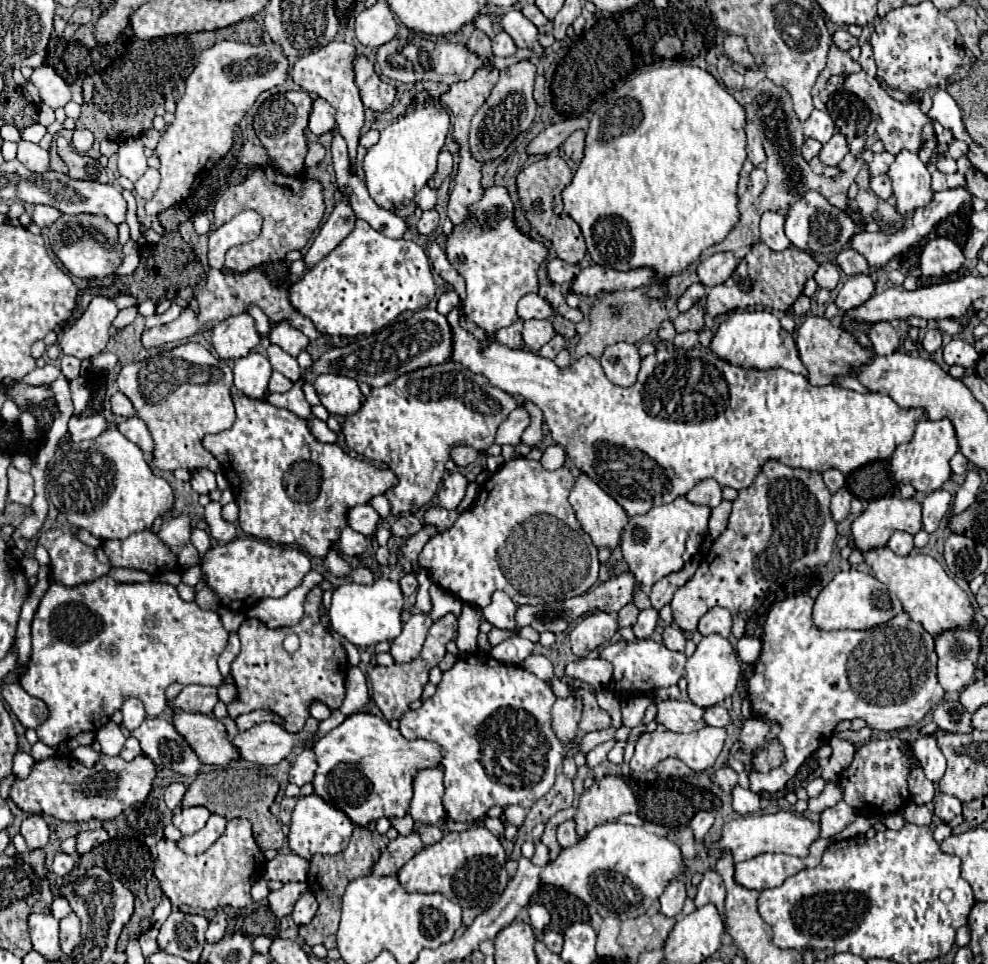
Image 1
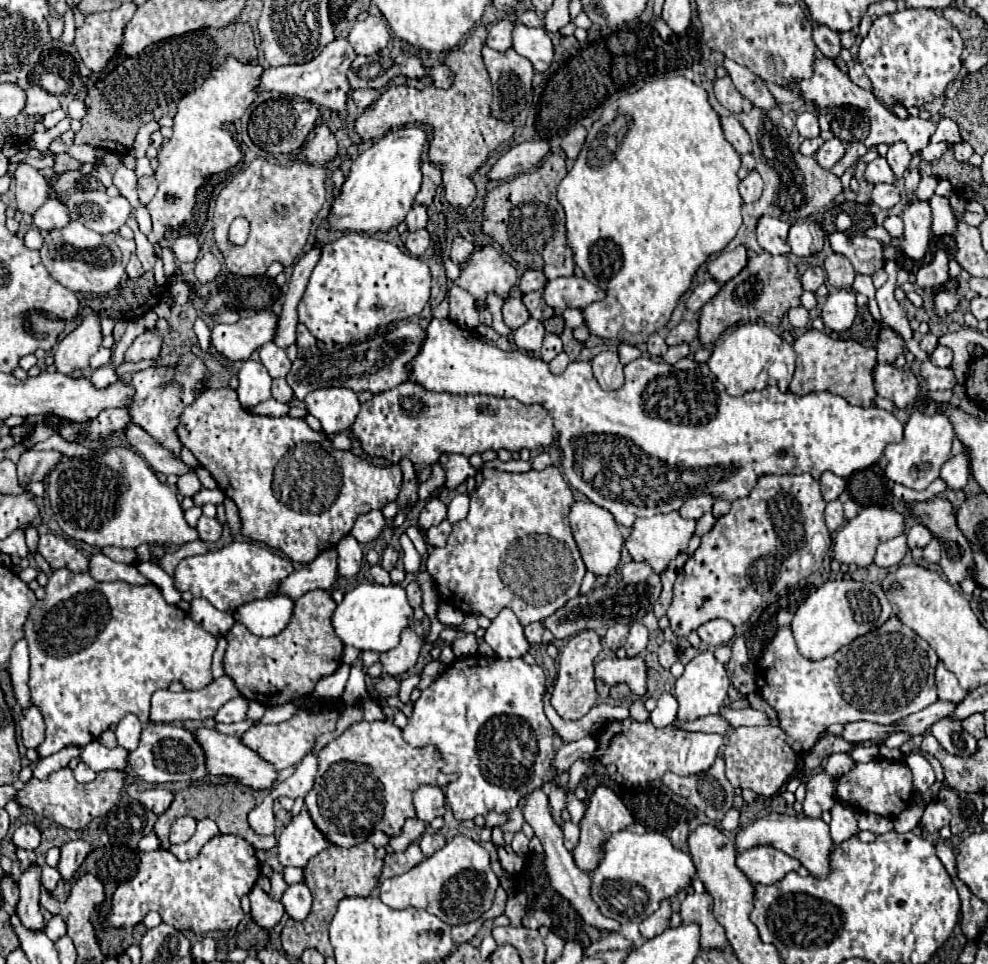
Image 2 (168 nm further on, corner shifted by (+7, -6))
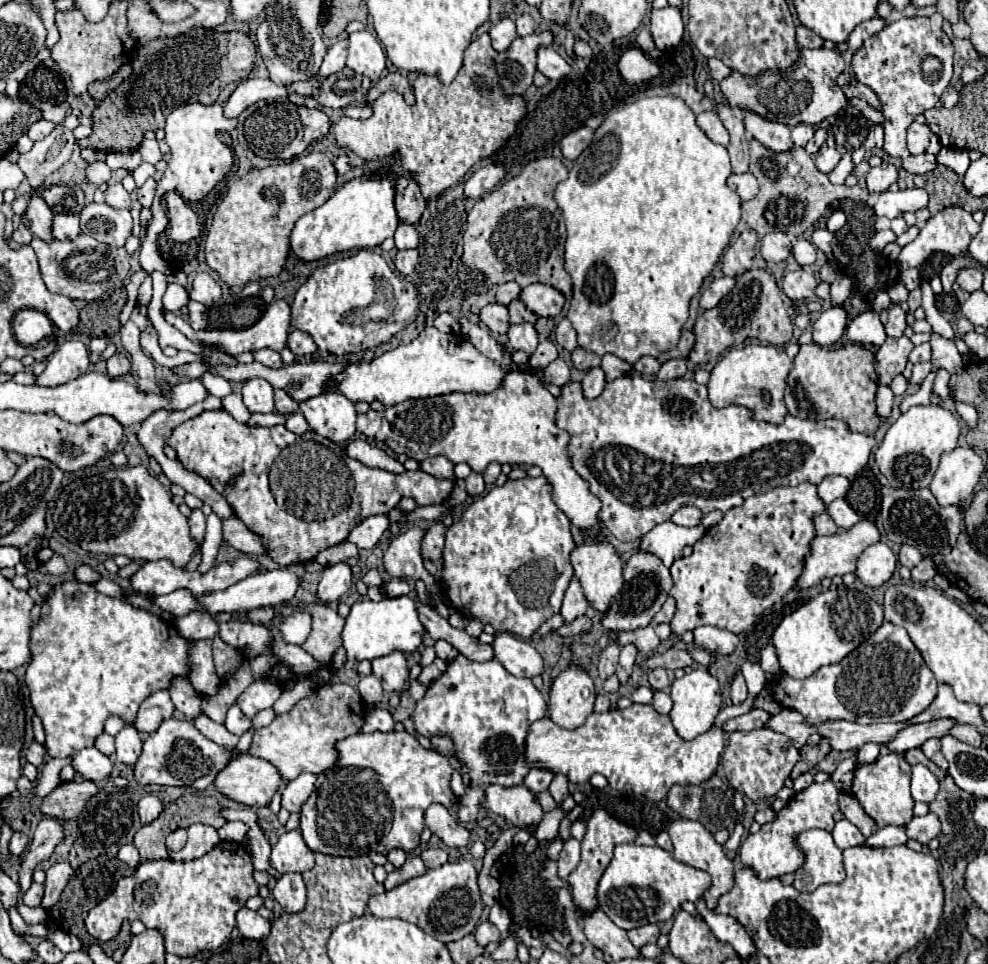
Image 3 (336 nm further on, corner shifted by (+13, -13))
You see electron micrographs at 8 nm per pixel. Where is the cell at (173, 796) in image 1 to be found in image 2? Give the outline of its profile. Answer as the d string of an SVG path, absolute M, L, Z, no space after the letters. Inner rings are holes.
M153 788L153 790L141 792L139 802L143 802L143 806L147 806L157 816L161 816L171 806L173 794L169 790L165 790L165 788Z

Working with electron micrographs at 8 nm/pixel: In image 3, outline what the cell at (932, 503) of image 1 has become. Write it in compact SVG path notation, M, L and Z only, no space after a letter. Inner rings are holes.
M903 545L899 551L899 563L907 569L913 569L921 559L923 559L923 555L917 549L913 549L911 545Z

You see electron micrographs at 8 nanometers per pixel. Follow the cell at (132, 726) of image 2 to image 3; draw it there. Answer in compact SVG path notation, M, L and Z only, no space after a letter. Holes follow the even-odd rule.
M127 725L115 735L115 743L117 743L117 761L125 765L135 765L141 755L141 737L137 729Z

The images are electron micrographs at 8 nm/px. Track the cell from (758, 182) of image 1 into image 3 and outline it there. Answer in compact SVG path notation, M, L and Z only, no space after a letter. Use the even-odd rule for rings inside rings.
M751 171L741 173L741 175L731 173L731 177L727 179L727 185L739 193L741 201L749 201L749 199L753 199L753 197L757 195L757 189L759 189L759 187L757 187L757 179L753 177Z

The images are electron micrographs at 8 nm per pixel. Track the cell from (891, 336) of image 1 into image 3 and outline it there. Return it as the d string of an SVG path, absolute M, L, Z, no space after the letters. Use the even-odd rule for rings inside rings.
M887 337L883 347L877 351L877 361L875 361L875 371L879 375L879 381L883 385L891 385L895 375L901 375L907 363L907 357L913 349L913 343L909 341L909 337Z

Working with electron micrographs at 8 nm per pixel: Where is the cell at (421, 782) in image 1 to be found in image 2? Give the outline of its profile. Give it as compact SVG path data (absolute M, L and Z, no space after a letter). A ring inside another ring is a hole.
M421 784L413 794L415 814L423 822L431 822L437 816L445 814L445 792L439 786Z

